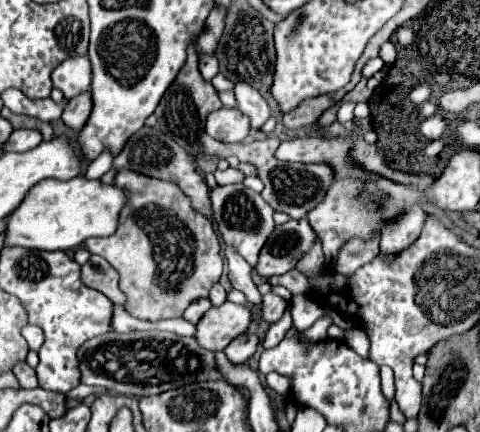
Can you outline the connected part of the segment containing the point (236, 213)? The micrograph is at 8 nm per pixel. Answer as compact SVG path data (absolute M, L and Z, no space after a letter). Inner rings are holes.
M241 183L217 185L211 191L211 203L213 203L217 229L219 229L221 237L223 237L223 241L233 245L249 261L249 265L255 267L259 251L261 251L263 243L267 241L267 237L271 235L271 231L275 227L273 209L263 201L263 197L259 193L251 191L249 187L245 187Z

